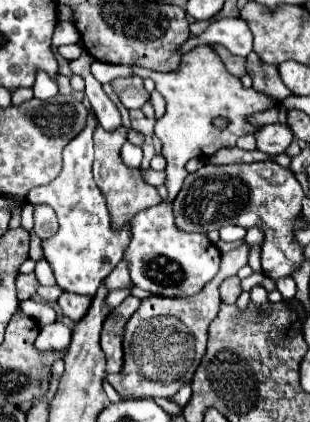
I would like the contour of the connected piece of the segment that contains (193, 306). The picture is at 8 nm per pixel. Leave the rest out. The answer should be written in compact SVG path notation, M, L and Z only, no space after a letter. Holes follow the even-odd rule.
M241 244L239 248L223 254L221 258L221 270L219 274L203 288L203 292L189 296L189 298L163 298L163 296L151 296L145 298L141 302L141 308L131 316L131 320L127 322L127 330L125 330L125 340L123 340L123 351L127 353L125 356L125 370L121 374L107 374L107 382L121 394L121 396L163 396L169 398L173 396L185 382L189 382L205 354L205 344L207 344L207 328L211 324L211 320L217 316L219 312L219 284L227 278L237 274L243 266L247 266L249 260L249 250L247 244ZM133 378L133 388L125 386L125 380Z

